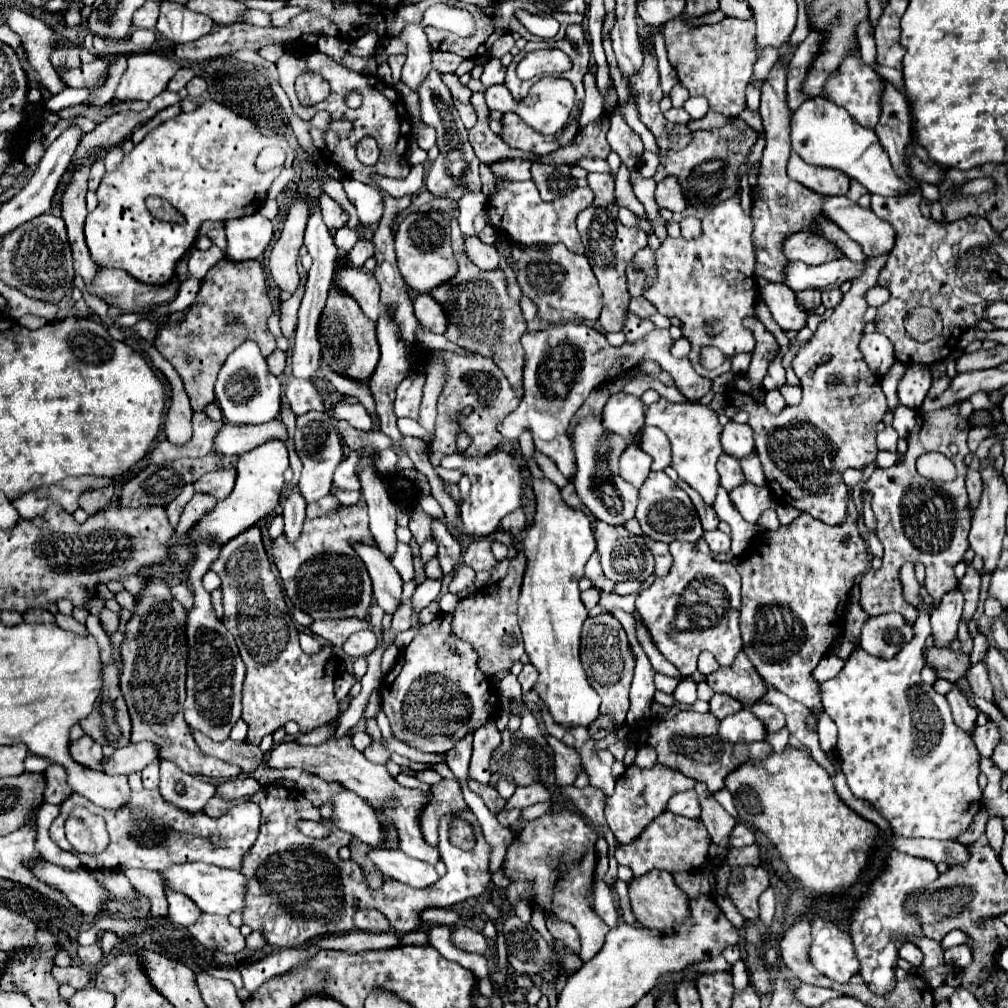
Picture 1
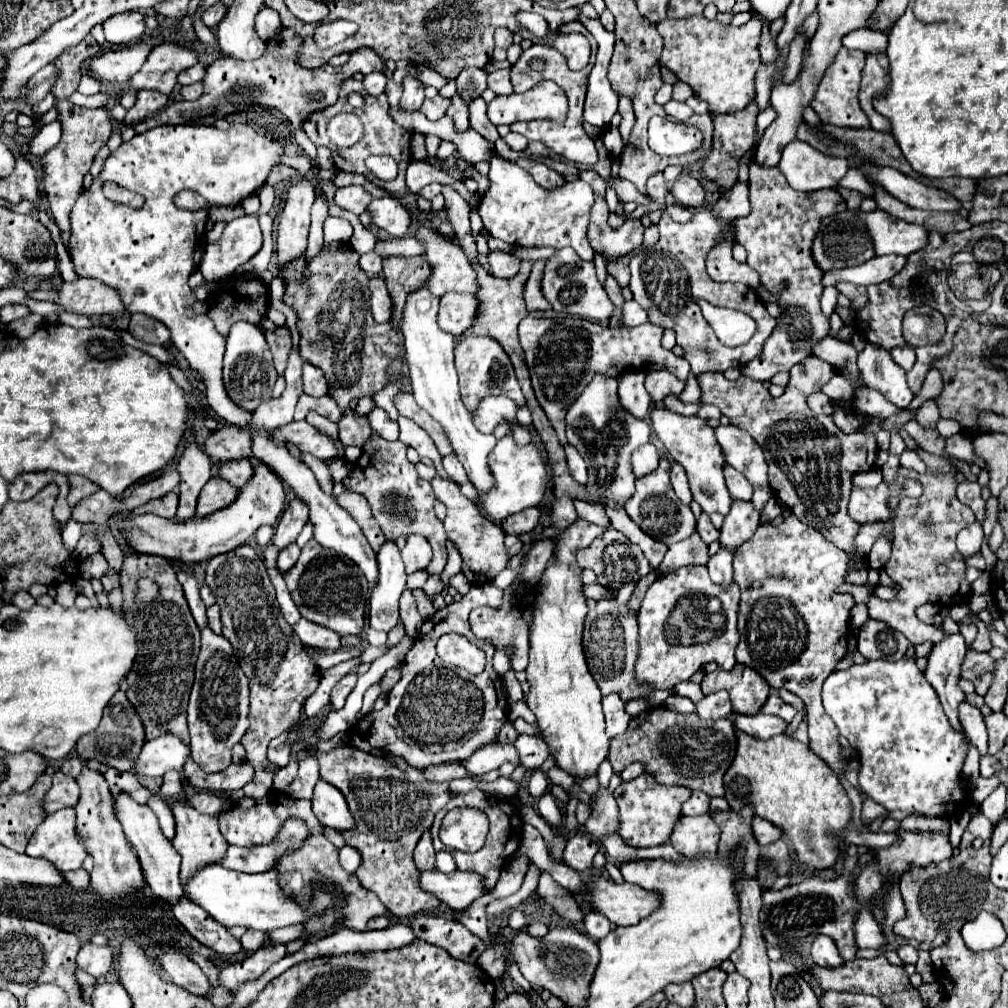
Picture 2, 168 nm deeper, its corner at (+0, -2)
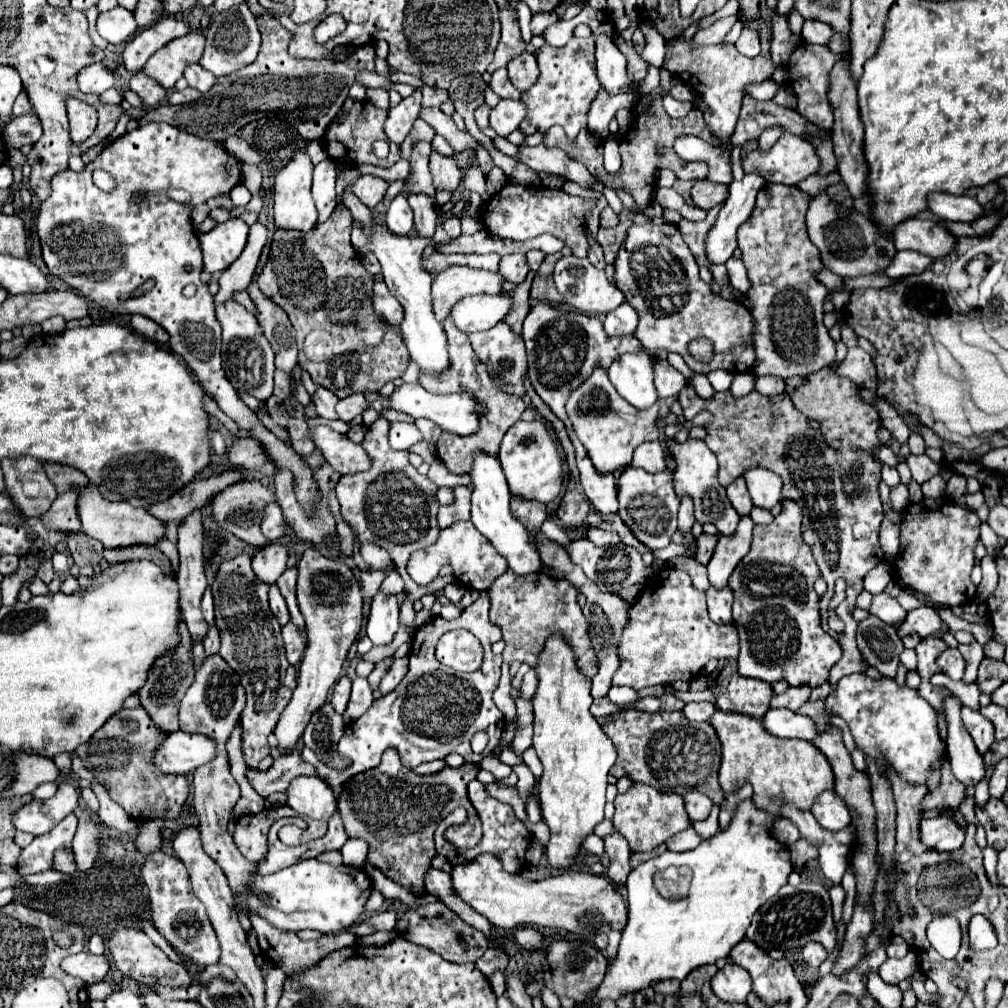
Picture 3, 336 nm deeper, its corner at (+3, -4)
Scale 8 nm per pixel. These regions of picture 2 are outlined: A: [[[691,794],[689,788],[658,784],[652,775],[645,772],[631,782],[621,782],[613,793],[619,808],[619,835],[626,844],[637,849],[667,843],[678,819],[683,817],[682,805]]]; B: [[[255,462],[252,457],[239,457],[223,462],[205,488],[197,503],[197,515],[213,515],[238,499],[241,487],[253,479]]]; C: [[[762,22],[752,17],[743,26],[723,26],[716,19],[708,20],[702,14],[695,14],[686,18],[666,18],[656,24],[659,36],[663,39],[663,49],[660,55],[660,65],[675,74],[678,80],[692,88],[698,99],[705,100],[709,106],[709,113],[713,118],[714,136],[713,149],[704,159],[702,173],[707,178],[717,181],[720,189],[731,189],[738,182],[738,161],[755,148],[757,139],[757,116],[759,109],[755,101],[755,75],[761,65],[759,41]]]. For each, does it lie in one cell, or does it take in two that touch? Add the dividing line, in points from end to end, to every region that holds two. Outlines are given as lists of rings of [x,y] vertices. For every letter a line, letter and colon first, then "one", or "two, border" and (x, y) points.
A: one
B: two, border (217, 472), (221, 477), (240, 487)
C: two, border (754, 100), (752, 99), (744, 107), (733, 113), (711, 114)

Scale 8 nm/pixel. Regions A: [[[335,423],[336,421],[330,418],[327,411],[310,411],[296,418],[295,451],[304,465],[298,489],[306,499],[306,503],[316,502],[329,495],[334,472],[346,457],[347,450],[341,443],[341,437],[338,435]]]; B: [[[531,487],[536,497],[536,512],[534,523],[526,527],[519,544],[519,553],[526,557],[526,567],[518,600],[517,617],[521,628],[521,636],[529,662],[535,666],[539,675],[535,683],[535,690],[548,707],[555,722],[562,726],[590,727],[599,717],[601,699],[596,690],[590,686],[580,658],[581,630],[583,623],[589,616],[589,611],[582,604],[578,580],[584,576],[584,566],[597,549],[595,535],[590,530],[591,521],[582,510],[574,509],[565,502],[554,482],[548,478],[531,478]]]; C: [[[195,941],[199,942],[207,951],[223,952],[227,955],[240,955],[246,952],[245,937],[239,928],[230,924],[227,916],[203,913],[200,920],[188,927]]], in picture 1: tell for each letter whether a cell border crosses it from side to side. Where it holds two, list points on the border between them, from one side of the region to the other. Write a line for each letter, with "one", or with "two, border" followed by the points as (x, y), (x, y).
A: one
B: one
C: one

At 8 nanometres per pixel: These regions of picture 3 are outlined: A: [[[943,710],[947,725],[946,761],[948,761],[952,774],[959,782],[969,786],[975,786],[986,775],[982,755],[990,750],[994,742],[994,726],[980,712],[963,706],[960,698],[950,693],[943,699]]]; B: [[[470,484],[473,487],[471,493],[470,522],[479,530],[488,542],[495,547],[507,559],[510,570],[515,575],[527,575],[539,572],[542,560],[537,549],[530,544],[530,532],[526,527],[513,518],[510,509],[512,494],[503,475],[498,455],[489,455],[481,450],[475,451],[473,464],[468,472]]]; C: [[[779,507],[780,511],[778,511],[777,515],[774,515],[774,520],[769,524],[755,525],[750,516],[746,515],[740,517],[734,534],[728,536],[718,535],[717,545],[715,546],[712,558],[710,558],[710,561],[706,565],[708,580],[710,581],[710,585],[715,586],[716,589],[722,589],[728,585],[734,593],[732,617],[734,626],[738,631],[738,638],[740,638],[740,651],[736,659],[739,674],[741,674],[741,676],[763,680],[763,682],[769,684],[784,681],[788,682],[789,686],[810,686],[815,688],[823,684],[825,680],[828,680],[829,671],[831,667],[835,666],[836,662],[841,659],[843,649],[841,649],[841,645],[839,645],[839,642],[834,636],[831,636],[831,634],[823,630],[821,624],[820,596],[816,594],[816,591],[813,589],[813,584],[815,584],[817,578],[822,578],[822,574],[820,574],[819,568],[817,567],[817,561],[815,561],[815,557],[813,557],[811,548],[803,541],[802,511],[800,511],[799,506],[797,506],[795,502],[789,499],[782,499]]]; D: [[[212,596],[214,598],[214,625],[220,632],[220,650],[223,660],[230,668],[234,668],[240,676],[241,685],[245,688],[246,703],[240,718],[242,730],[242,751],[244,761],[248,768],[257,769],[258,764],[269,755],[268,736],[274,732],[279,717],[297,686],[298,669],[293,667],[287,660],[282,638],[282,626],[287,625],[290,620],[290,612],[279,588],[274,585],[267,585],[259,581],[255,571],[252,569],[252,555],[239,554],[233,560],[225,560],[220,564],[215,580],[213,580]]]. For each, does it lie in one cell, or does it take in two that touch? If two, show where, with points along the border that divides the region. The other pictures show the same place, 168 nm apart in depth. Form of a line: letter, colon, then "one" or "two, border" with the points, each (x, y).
A: two, border (963, 706), (960, 711), (961, 721), (981, 755)
B: one
C: two, border (756, 525), (752, 529), (750, 548), (730, 573), (727, 581), (728, 584)
D: two, border (270, 585), (267, 590), (268, 605), (281, 627)

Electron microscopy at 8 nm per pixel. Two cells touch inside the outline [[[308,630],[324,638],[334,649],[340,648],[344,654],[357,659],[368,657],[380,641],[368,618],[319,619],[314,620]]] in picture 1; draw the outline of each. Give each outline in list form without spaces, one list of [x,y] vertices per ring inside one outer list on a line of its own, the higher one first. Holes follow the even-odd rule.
[[[348,617],[342,619],[319,619],[308,626],[312,635],[328,641],[334,649],[342,649],[346,640],[360,630],[371,629],[369,619]]]
[[[374,629],[360,630],[346,640],[342,650],[351,658],[368,657],[379,645],[379,641],[380,636]]]

